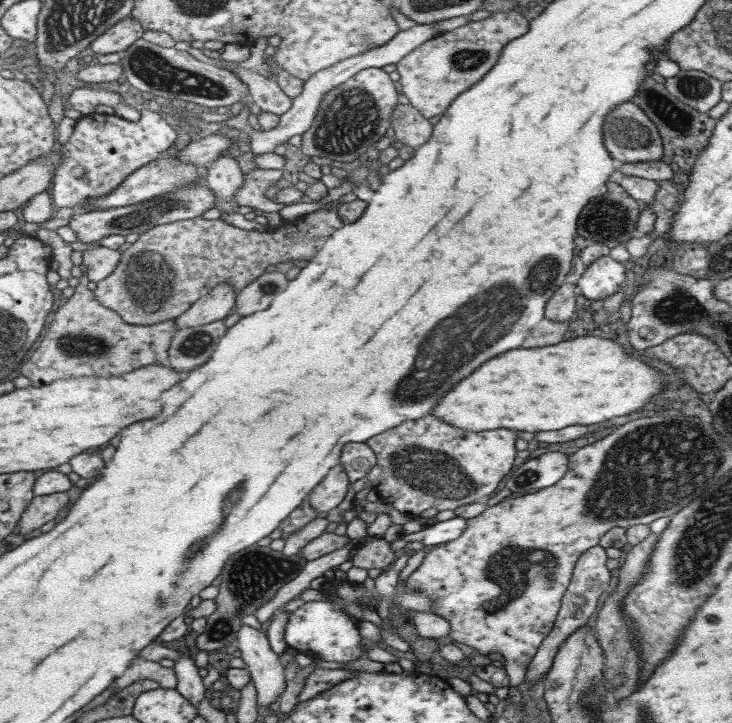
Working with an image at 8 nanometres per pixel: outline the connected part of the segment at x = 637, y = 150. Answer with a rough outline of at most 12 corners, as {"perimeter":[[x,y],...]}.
{"perimeter":[[632,101],[603,123],[617,163],[663,157],[657,126]]}

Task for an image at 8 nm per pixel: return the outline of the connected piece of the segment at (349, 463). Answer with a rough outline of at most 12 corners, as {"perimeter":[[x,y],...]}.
{"perimeter":[[348,442],[340,464],[350,482],[365,478],[376,455],[365,443]]}

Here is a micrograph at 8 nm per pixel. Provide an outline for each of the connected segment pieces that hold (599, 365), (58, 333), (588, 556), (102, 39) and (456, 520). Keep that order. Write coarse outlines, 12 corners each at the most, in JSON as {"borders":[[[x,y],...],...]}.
{"borders":[[[604,338],[484,362],[432,410],[522,432],[640,410],[664,374]],[[76,286],[22,364],[32,386],[161,365],[175,319],[131,325]],[[600,545],[581,554],[525,682],[551,669],[563,640],[588,623],[610,584]],[[127,17],[95,38],[99,55],[120,54],[144,33]],[[454,517],[421,531],[403,533],[407,542],[426,548],[445,545],[458,538],[467,520]]]}

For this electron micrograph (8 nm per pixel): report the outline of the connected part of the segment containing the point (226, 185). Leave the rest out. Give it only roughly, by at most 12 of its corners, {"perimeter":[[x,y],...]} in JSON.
{"perimeter":[[229,152],[207,164],[207,185],[215,207],[232,214],[235,192],[243,185],[239,161]]}

